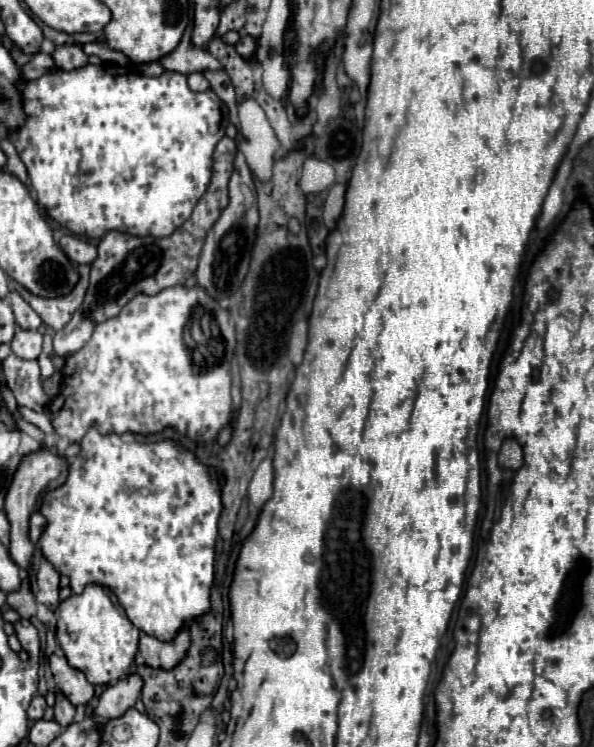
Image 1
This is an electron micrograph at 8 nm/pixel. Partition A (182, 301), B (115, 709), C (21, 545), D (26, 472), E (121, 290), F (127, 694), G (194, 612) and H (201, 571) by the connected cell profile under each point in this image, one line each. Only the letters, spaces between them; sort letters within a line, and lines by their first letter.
A
B F
C D
E
G H

